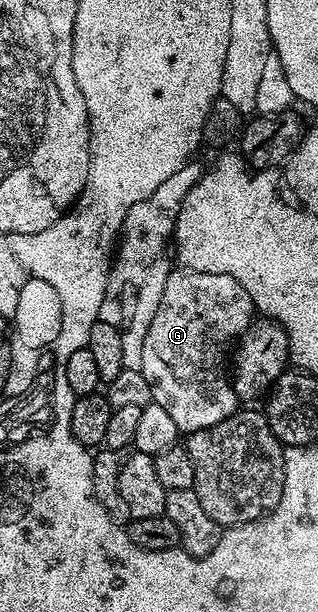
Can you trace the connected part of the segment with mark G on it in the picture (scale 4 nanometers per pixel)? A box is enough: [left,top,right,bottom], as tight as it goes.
[140,270,255,434]

